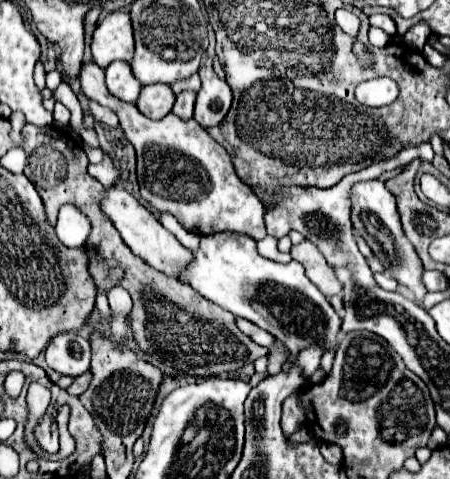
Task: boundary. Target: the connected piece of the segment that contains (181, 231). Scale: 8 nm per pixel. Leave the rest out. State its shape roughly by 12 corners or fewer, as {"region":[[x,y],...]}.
{"region":[[161,214],[161,224],[189,250],[201,236],[187,232],[171,214]]}

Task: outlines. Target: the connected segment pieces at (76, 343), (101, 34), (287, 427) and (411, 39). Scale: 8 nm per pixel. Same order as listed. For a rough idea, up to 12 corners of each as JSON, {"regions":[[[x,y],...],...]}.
{"regions":[[[57,334],[45,348],[49,368],[81,376],[91,364],[89,340]],[[111,12],[97,24],[93,62],[131,62],[135,40],[129,12]],[[299,392],[283,402],[281,428],[291,436],[305,424]],[[419,22],[403,36],[409,48],[421,52],[431,28]]]}

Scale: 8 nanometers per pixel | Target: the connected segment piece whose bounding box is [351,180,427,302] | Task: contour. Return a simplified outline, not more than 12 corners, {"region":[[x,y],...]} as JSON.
{"region":[[383,182],[353,186],[353,228],[423,302],[423,262]]}

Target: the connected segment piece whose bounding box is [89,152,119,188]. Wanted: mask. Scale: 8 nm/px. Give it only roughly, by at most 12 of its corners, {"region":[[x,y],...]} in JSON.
{"region":[[107,152],[95,166],[89,164],[89,174],[105,188],[119,184],[119,172]]}

